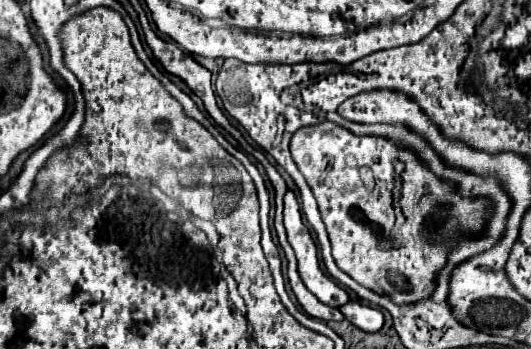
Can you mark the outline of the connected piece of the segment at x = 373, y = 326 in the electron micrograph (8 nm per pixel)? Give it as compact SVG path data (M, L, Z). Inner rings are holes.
M347 302L339 310L351 324L365 332L379 332L383 328L383 314L377 308L369 308L359 302Z

